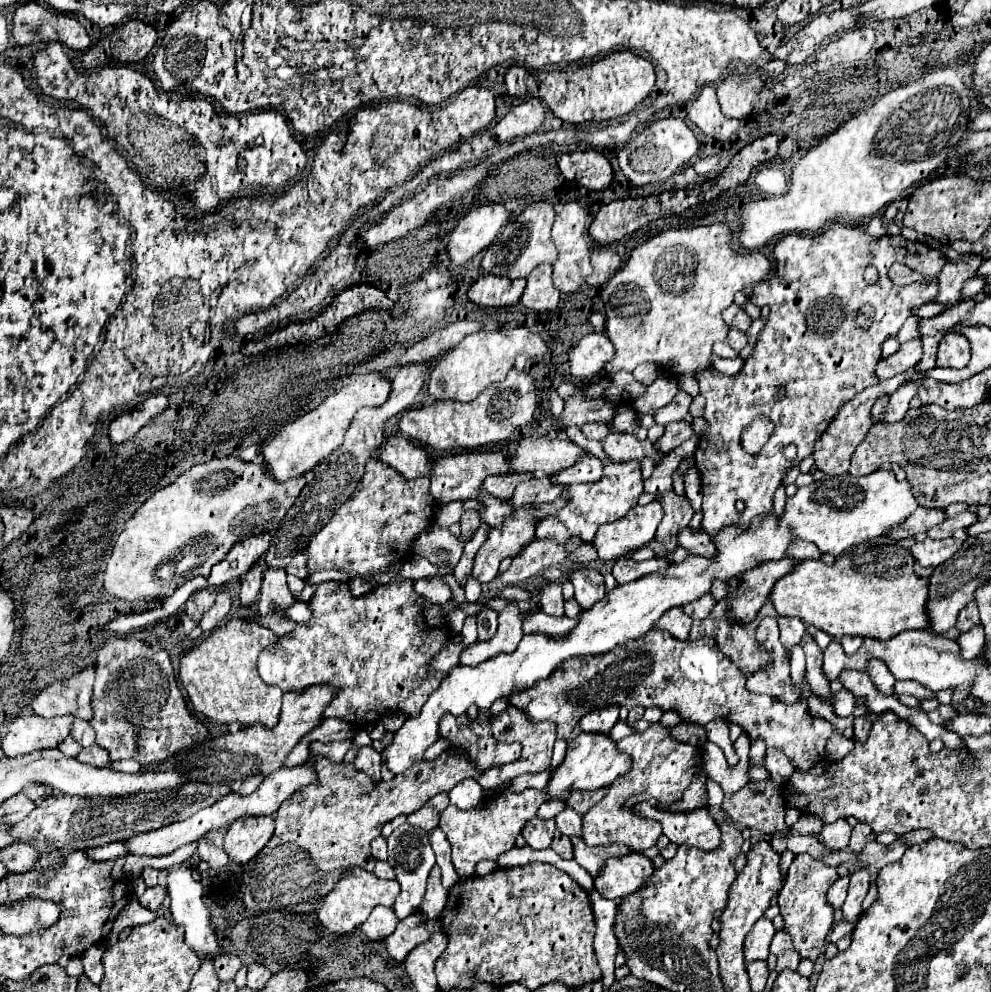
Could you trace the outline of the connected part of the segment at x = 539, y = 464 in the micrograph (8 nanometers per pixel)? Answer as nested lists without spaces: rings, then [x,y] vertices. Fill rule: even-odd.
[[[525,437],[511,451],[511,469],[513,471],[543,471],[555,475],[571,467],[579,457],[585,455],[585,449],[569,441],[567,437]]]

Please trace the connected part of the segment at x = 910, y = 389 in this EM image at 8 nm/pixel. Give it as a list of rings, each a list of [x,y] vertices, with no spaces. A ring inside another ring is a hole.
[[[919,377],[903,387],[899,387],[891,397],[889,397],[889,407],[887,407],[887,413],[881,417],[881,421],[889,421],[889,423],[895,423],[895,421],[901,421],[905,417],[905,413],[909,411],[909,401],[917,395],[919,391],[919,385],[923,385],[925,377]]]

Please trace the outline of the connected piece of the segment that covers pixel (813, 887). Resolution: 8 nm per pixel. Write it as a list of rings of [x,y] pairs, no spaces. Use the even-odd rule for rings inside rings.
[[[797,855],[789,867],[787,883],[779,891],[779,909],[785,929],[793,939],[793,947],[805,959],[815,961],[825,947],[825,939],[833,927],[833,907],[827,903],[827,889],[839,879],[837,869],[815,861],[809,855]]]

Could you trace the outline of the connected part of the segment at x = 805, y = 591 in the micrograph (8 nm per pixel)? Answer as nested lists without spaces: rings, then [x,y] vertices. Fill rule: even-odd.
[[[867,543],[851,549],[851,553],[843,553],[837,557],[833,565],[823,561],[807,559],[797,563],[795,569],[779,579],[771,591],[771,601],[777,613],[785,617],[799,617],[805,623],[815,625],[817,629],[829,633],[831,637],[859,635],[873,639],[889,639],[905,629],[929,629],[931,621],[927,617],[927,591],[929,581],[925,577],[917,577],[913,571],[913,555],[903,547],[893,547],[893,543]]]

